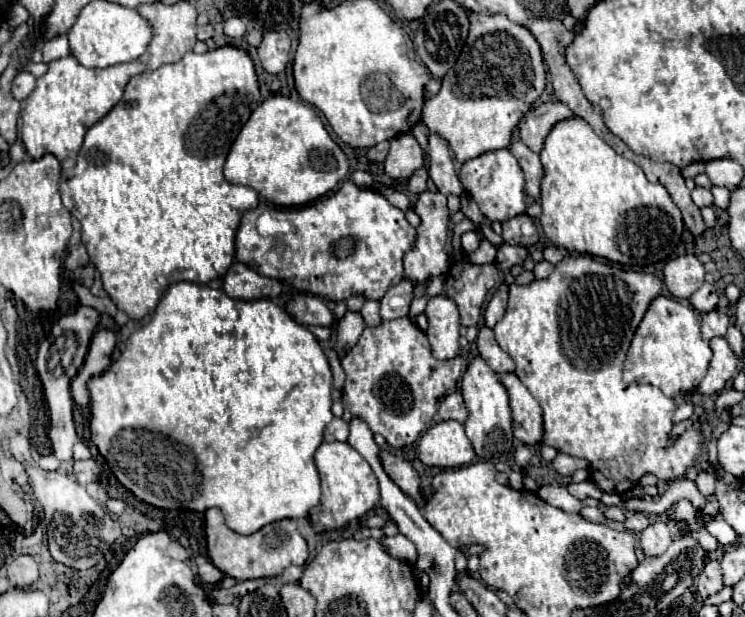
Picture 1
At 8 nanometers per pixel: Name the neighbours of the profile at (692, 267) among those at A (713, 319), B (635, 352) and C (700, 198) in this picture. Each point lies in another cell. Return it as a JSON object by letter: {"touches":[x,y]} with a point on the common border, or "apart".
{"A":"apart","B":{"touches":[677,298]},"C":"apart"}

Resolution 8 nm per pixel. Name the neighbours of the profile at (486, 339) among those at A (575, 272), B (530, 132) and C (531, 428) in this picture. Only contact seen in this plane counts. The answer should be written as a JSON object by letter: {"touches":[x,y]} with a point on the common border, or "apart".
{"A":{"touches":[503,349]},"B":"apart","C":{"touches":[505,371]}}

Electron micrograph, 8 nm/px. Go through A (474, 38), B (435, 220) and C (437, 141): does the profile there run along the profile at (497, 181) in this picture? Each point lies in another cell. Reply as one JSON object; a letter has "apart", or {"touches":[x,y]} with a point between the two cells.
{"A":{"touches":[483,153]},"B":"apart","C":{"touches":[460,180]}}

